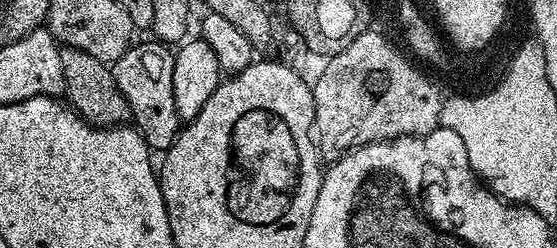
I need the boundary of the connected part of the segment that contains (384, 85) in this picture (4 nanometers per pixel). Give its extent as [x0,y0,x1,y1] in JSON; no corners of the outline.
[313,29,444,149]

